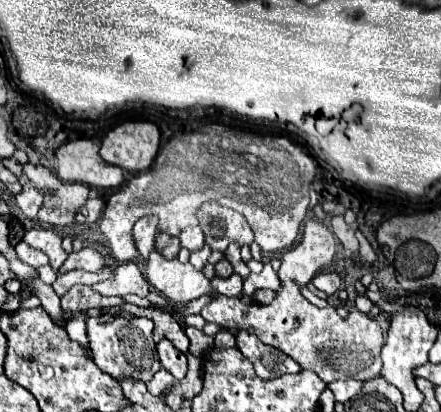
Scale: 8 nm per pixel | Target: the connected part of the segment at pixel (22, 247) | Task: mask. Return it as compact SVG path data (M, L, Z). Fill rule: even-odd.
M26 242L16 244L16 254L18 254L18 258L22 262L26 262L26 264L30 264L34 268L40 268L40 266L46 266L48 264L48 256L44 252L40 252L40 250L30 248Z

